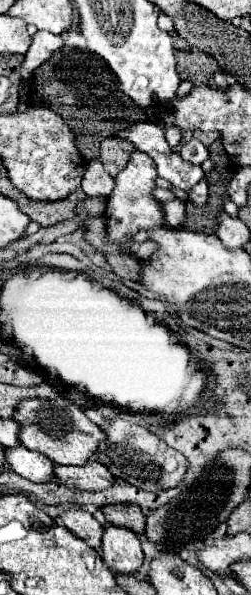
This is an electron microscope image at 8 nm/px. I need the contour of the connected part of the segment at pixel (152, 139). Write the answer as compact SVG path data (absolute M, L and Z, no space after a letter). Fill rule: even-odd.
M137 123L131 129L125 129L125 139L139 151L147 153L157 165L159 177L167 179L173 187L189 191L203 177L203 169L199 165L189 165L169 147L165 131L155 123Z

